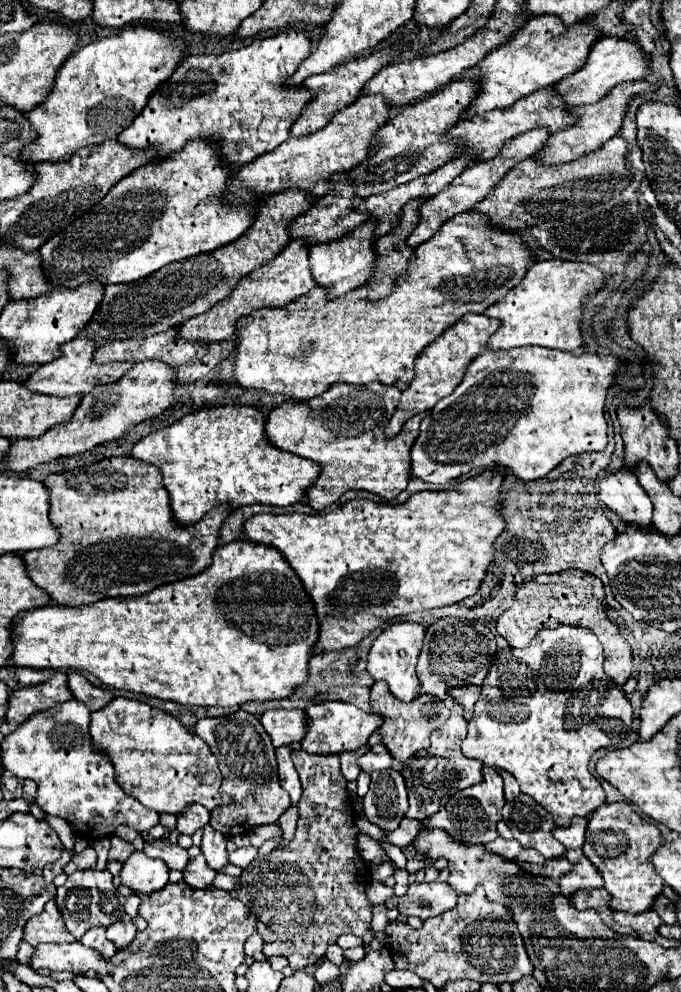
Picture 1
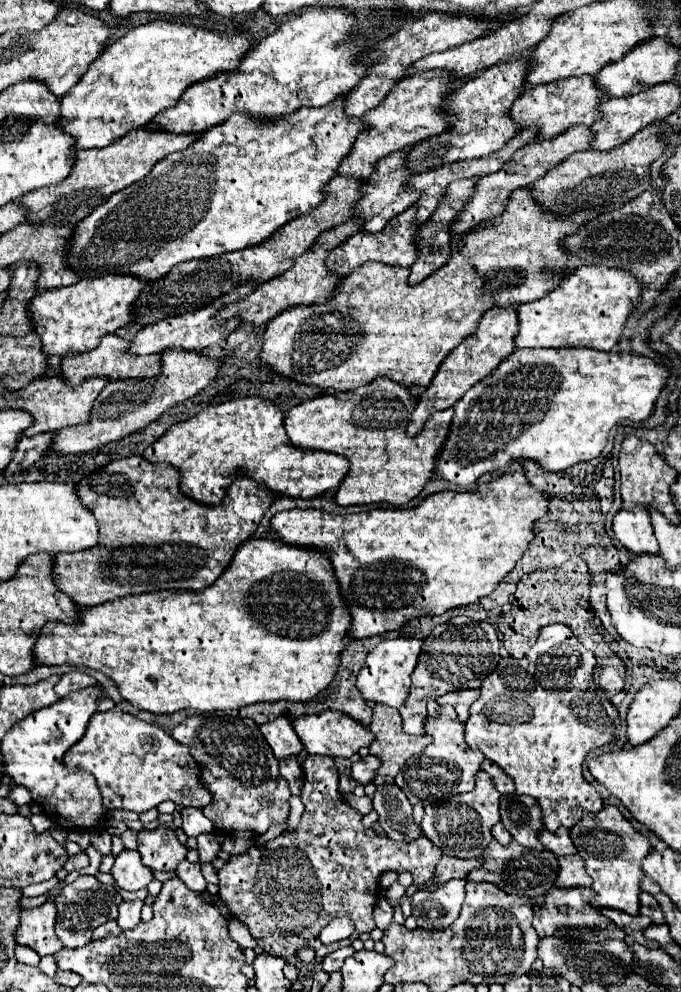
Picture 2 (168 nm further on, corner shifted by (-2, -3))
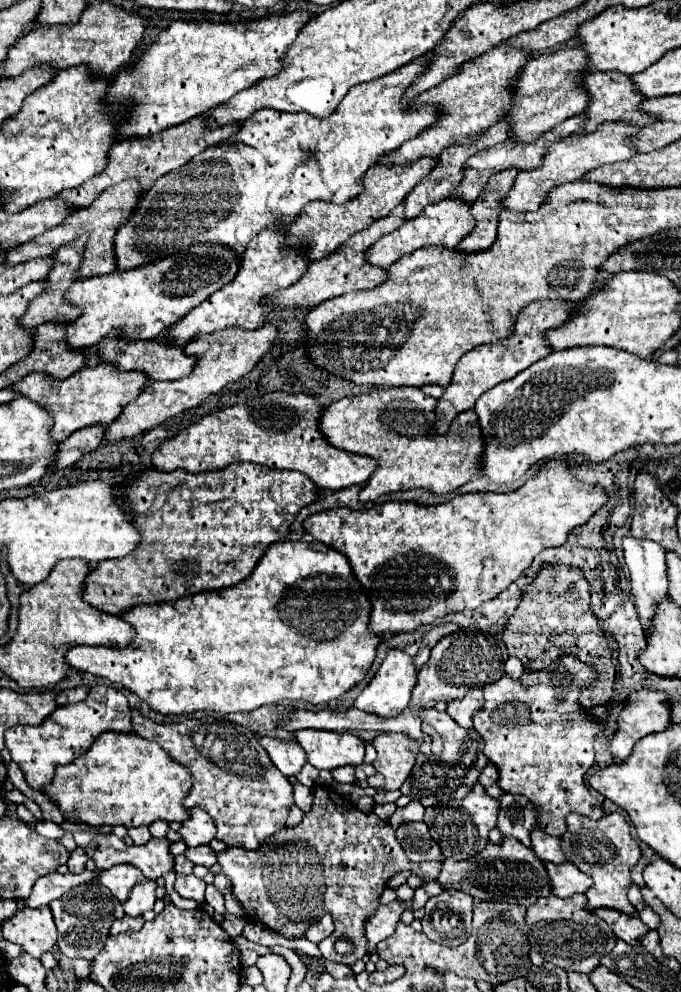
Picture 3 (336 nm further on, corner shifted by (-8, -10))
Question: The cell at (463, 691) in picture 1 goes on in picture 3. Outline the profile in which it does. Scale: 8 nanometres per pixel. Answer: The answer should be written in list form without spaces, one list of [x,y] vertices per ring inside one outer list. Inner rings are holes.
[[[472,691],[462,699],[448,703],[448,715],[464,729],[472,729],[472,715],[482,707],[482,691]]]

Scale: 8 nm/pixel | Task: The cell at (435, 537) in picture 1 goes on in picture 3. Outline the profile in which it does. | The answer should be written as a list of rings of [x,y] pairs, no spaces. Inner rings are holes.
[[[548,461],[546,469],[530,477],[518,491],[456,495],[434,507],[398,503],[398,507],[388,505],[382,513],[374,509],[332,509],[310,515],[302,527],[312,539],[336,549],[350,561],[352,573],[372,605],[370,631],[374,635],[394,635],[410,633],[420,625],[430,625],[468,607],[476,609],[484,601],[494,599],[530,567],[532,559],[542,549],[562,545],[568,531],[576,525],[584,525],[604,503],[606,493],[600,485],[588,485],[574,479],[564,461]]]

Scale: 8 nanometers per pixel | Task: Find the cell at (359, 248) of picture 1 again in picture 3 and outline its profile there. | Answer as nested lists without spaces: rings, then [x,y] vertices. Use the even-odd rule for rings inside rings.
[[[456,195],[440,201],[440,203],[432,203],[430,205],[430,215],[426,211],[422,211],[416,219],[412,219],[412,223],[404,223],[402,227],[398,227],[396,231],[384,235],[382,239],[378,239],[366,253],[366,261],[370,265],[388,269],[396,259],[400,259],[406,253],[412,253],[416,249],[424,249],[430,245],[442,245],[448,249],[454,249],[456,243],[460,243],[460,239],[464,239],[464,235],[472,231],[472,215],[470,215],[470,205],[464,207],[460,203],[460,199],[456,199]]]

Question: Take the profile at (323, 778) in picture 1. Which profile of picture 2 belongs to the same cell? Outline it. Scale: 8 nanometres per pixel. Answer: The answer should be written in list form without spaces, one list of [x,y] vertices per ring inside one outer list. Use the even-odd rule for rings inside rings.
[[[308,756],[302,768],[304,786],[300,796],[306,810],[300,824],[292,832],[274,838],[274,842],[262,846],[254,844],[244,854],[232,854],[218,870],[218,896],[230,908],[232,916],[248,926],[264,952],[276,954],[300,970],[312,970],[314,964],[320,964],[320,960],[334,950],[334,946],[324,946],[318,938],[320,930],[330,920],[348,916],[356,924],[352,940],[376,926],[372,910],[382,872],[412,872],[414,884],[426,884],[432,878],[442,852],[426,838],[398,844],[388,836],[378,836],[374,828],[364,828],[362,814],[340,800],[342,794],[338,792],[334,758]],[[302,946],[316,948],[314,964],[308,966],[296,960],[296,950]]]

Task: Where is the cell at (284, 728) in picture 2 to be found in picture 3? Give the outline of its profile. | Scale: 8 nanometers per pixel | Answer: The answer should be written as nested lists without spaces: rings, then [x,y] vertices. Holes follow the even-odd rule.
[[[260,737],[260,745],[264,745],[264,749],[268,751],[272,763],[286,777],[296,775],[306,763],[306,755],[304,755],[302,747],[296,741],[282,741],[282,739],[274,739],[274,737]]]

